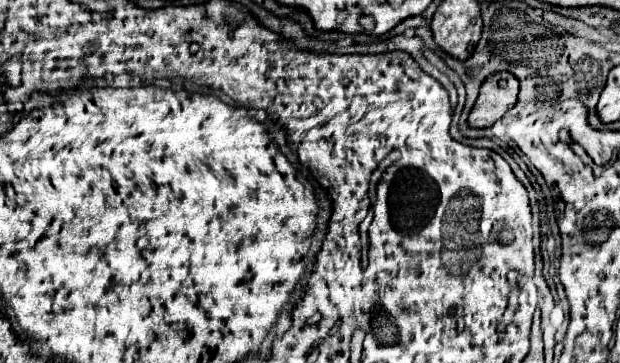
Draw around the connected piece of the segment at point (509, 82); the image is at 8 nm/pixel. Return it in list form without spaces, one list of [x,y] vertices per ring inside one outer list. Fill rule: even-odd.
[[[496,72],[482,82],[480,96],[468,116],[472,128],[488,128],[500,120],[518,100],[518,78],[510,72]]]

